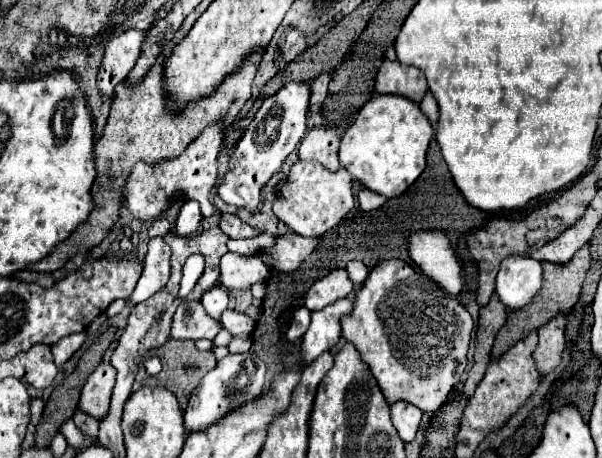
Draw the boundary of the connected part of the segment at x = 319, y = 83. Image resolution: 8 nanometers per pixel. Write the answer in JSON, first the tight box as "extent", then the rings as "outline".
{"extent":[312,73,332,105],"outline":[[[320,73],[320,77],[316,77],[312,81],[312,105],[320,105],[326,99],[330,77],[332,77],[332,73]]]}

